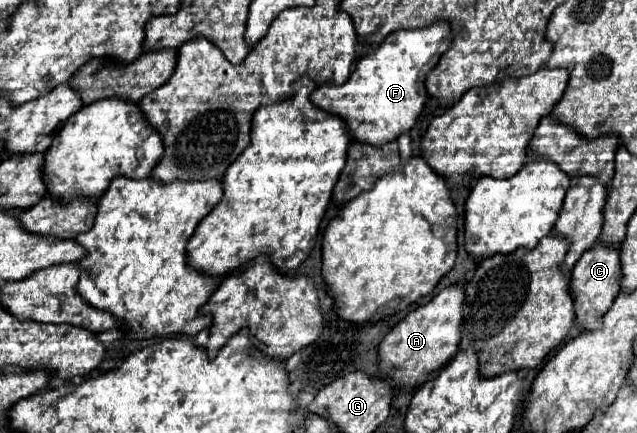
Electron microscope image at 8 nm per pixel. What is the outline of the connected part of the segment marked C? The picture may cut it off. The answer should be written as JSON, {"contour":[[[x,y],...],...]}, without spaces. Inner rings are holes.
{"contour":[[[597,240],[571,270],[571,294],[575,300],[575,314],[581,328],[601,328],[601,314],[605,314],[621,290],[621,252],[619,244],[605,244]]]}

